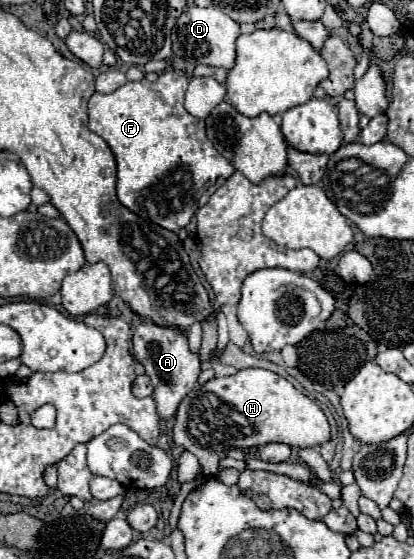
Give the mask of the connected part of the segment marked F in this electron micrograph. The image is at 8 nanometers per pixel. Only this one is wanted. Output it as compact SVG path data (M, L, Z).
M164 71L154 83L128 81L114 93L94 93L88 101L88 127L108 143L116 157L118 201L168 231L190 223L204 185L234 173L232 163L206 137L204 121L186 113L182 105L186 87L188 79L182 71Z

